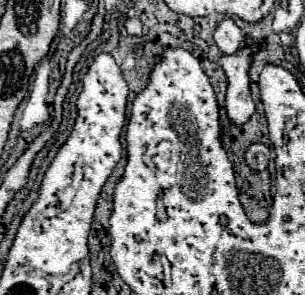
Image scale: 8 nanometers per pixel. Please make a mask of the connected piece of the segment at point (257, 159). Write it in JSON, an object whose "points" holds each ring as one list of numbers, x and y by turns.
{"points":[[253,143,249,145,247,153,245,153,245,161,247,165,253,169,253,171,259,171,259,169,267,169,269,161,273,159,273,151,263,145,263,143]]}

